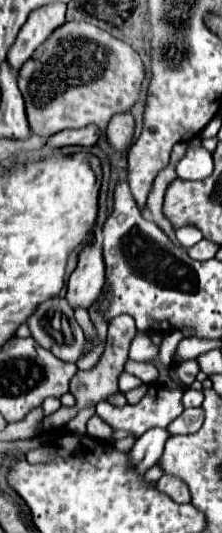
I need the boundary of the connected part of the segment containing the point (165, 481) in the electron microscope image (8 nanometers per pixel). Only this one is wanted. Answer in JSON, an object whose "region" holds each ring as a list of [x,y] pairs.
{"region":[[[163,475],[163,477],[157,481],[157,491],[169,495],[175,503],[189,503],[189,501],[191,501],[191,495],[187,493],[187,485],[183,485],[183,483],[181,483],[179,479],[175,479],[175,477]]]}

